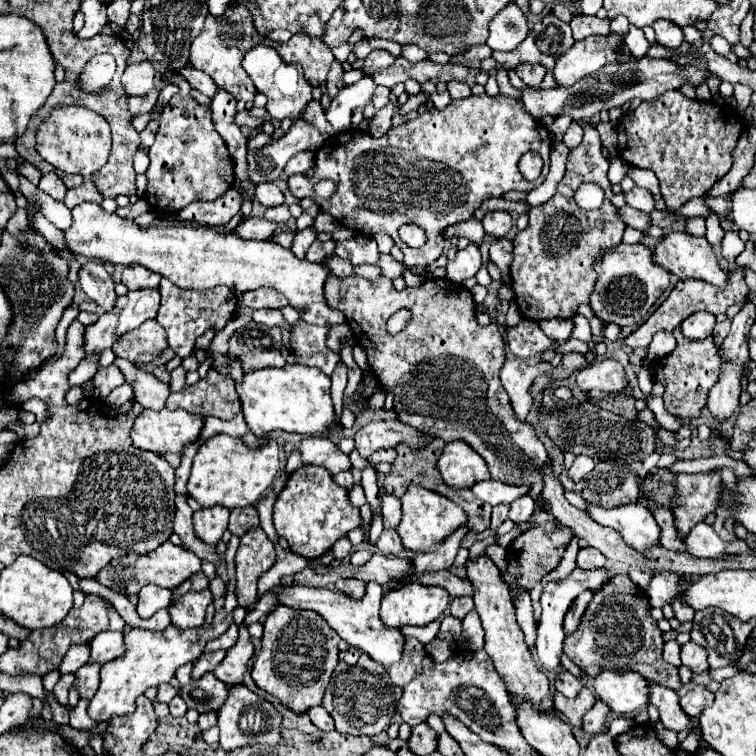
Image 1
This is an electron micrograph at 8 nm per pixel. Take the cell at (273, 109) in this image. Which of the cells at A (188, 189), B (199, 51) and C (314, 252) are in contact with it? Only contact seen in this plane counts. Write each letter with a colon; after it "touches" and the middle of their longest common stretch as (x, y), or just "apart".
A: apart
B: touches (245, 70)
C: apart

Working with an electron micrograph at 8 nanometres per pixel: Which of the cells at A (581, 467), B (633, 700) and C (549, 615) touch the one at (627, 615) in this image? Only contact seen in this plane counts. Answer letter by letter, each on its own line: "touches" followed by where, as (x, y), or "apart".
A: apart
B: touches (622, 670)
C: touches (562, 643)

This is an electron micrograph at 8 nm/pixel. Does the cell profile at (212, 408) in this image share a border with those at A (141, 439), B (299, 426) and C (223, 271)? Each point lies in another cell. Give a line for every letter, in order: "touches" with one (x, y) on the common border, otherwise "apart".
A: touches (184, 410)
B: touches (238, 396)
C: apart

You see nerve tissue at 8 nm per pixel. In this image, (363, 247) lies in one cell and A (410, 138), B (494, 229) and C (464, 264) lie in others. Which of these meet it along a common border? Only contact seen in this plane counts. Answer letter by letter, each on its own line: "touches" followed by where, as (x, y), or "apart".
A: touches (364, 234)
B: apart
C: apart

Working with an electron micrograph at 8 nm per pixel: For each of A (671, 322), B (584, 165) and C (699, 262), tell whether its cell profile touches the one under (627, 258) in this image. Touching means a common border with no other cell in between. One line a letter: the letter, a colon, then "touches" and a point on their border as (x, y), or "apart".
A: touches (645, 320)
B: touches (596, 271)
C: touches (657, 264)

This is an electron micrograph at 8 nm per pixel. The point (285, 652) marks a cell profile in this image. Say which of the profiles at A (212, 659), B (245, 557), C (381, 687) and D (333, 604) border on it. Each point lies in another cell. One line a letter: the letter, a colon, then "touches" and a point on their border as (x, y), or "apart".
A: apart
B: apart
C: touches (330, 678)
D: touches (316, 614)

